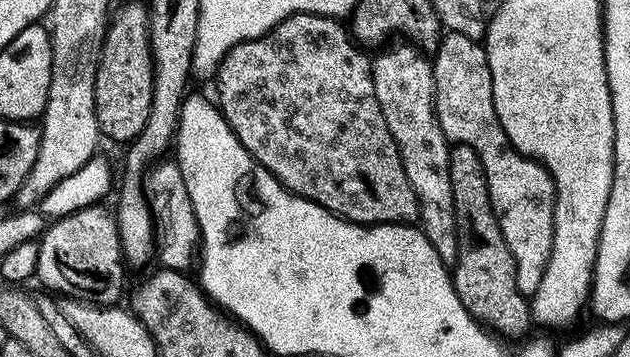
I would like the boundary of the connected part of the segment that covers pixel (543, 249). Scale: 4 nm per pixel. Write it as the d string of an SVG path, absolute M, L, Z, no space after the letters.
M447 31L446 34L440 38L439 49L434 52L433 66L435 69L435 116L439 122L439 128L441 133L448 141L448 144L454 145L460 143L461 145L469 145L479 155L479 159L483 162L483 171L486 173L487 178L493 188L496 196L503 195L503 207L501 203L501 226L503 228L503 236L505 241L509 245L509 249L513 253L515 262L518 263L517 269L517 289L522 295L532 296L535 294L537 285L541 285L541 277L545 277L545 265L549 261L549 253L551 252L551 246L553 245L553 196L555 193L555 183L551 179L551 173L546 167L540 165L536 160L519 154L518 151L512 147L511 142L507 140L507 134L505 129L501 125L501 121L497 117L497 109L493 105L493 77L489 73L489 61L487 60L486 46L480 40L470 39L469 37L461 37L461 33L453 33Z

